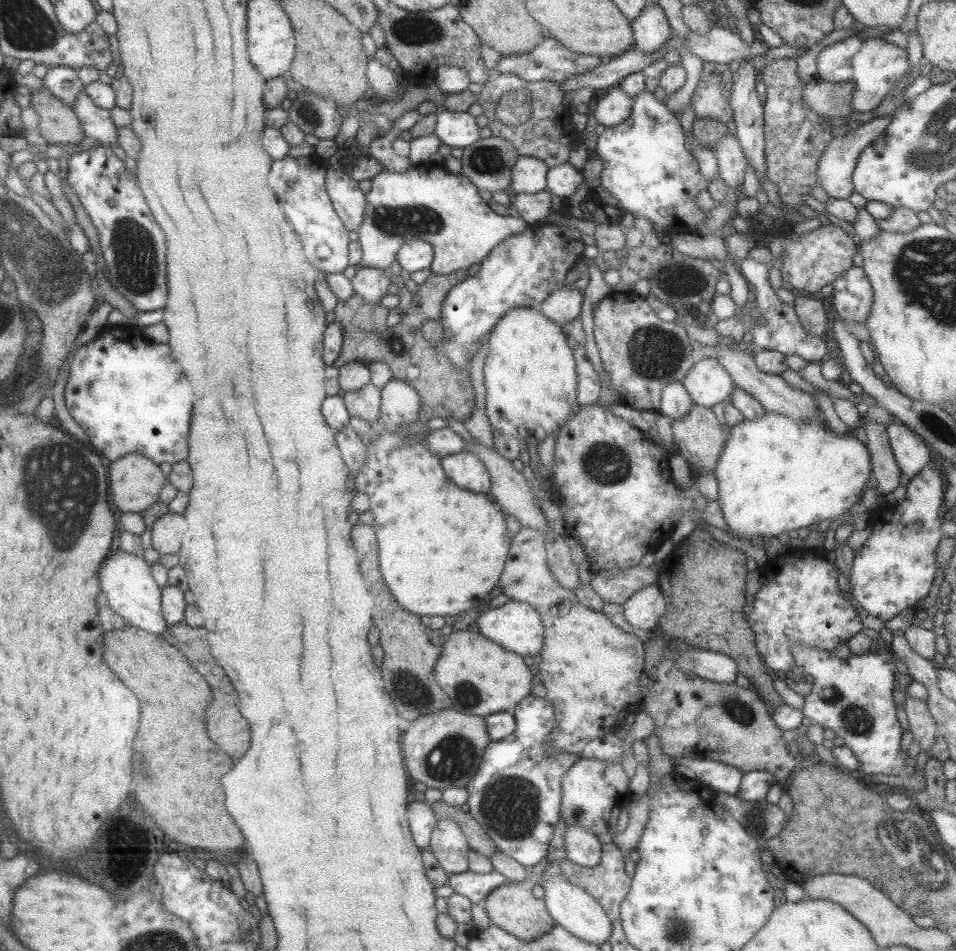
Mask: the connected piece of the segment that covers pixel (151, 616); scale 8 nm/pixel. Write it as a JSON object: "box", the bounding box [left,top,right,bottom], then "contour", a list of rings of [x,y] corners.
{"box":[97,549,168,635],"contour":[[[118,549],[100,563],[97,575],[100,589],[105,598],[108,598],[109,606],[116,614],[124,618],[126,625],[159,635],[168,628],[162,613],[163,588],[154,580],[151,566],[143,556]]]}

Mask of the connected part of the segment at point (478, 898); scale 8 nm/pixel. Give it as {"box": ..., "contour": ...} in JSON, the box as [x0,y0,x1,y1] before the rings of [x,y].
{"box":[449,871,509,904],"contour":[[[471,871],[449,875],[449,884],[456,894],[467,896],[474,904],[482,904],[488,893],[497,889],[509,880],[496,871],[488,874],[477,874]]]}

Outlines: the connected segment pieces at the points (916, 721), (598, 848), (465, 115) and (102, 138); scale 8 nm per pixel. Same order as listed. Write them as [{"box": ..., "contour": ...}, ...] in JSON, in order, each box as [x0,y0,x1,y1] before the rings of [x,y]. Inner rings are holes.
[{"box":[905,692,939,759],"contour":[[[907,692],[905,704],[905,711],[910,722],[909,728],[914,736],[913,740],[918,741],[921,750],[929,750],[930,759],[932,757],[930,750],[932,750],[939,734],[934,717],[931,715],[925,700],[912,698]]]},{"box":[564,826,603,868],"contour":[[[569,826],[564,835],[567,859],[579,866],[594,868],[600,864],[603,844],[596,834],[583,829],[583,826]]]},{"box":[435,110,480,148],"contour":[[[438,110],[435,134],[442,144],[452,148],[466,148],[480,139],[476,117],[469,112]]]},{"box":[72,90,119,148],"contour":[[[83,90],[72,107],[86,138],[98,140],[99,147],[114,148],[119,145],[118,126],[114,124],[110,110],[99,108]]]}]

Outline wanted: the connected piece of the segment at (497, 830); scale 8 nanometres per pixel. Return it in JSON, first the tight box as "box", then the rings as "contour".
{"box":[467,695,585,868],"contour":[[[528,695],[514,708],[516,729],[513,734],[491,741],[483,761],[467,788],[468,813],[496,843],[499,852],[507,854],[526,868],[533,868],[548,854],[554,826],[560,822],[562,778],[566,771],[585,756],[580,753],[545,752],[550,734],[556,726],[553,704],[547,697]]]}

